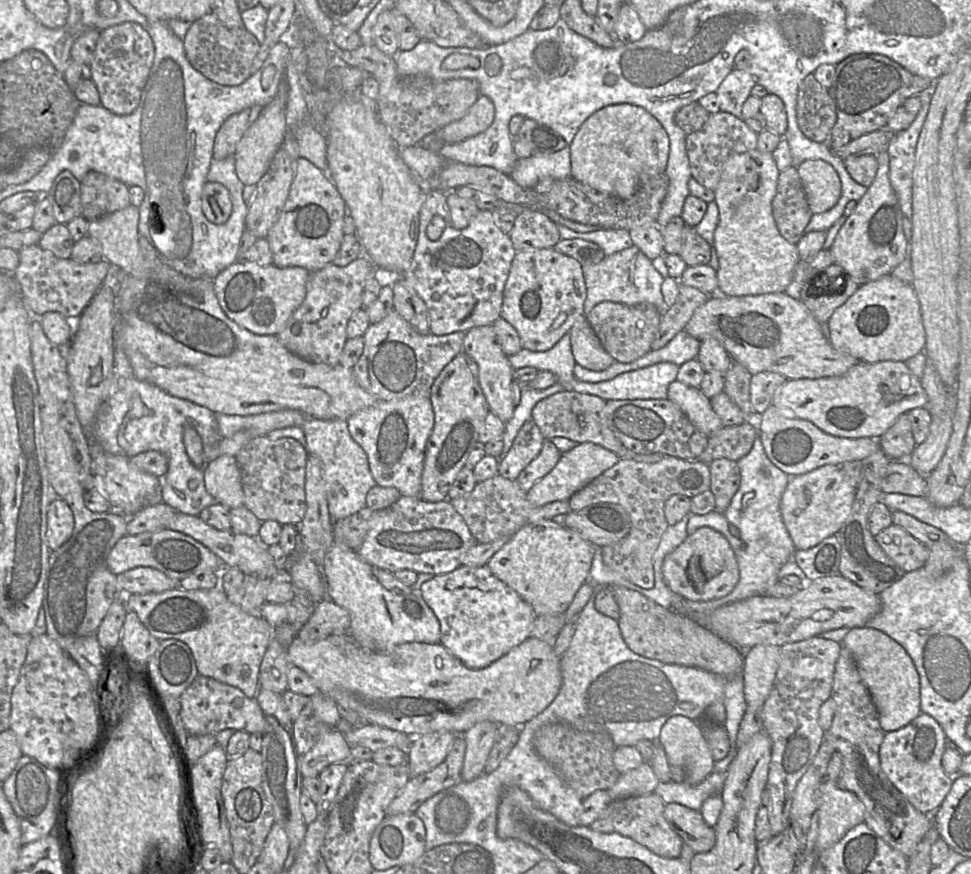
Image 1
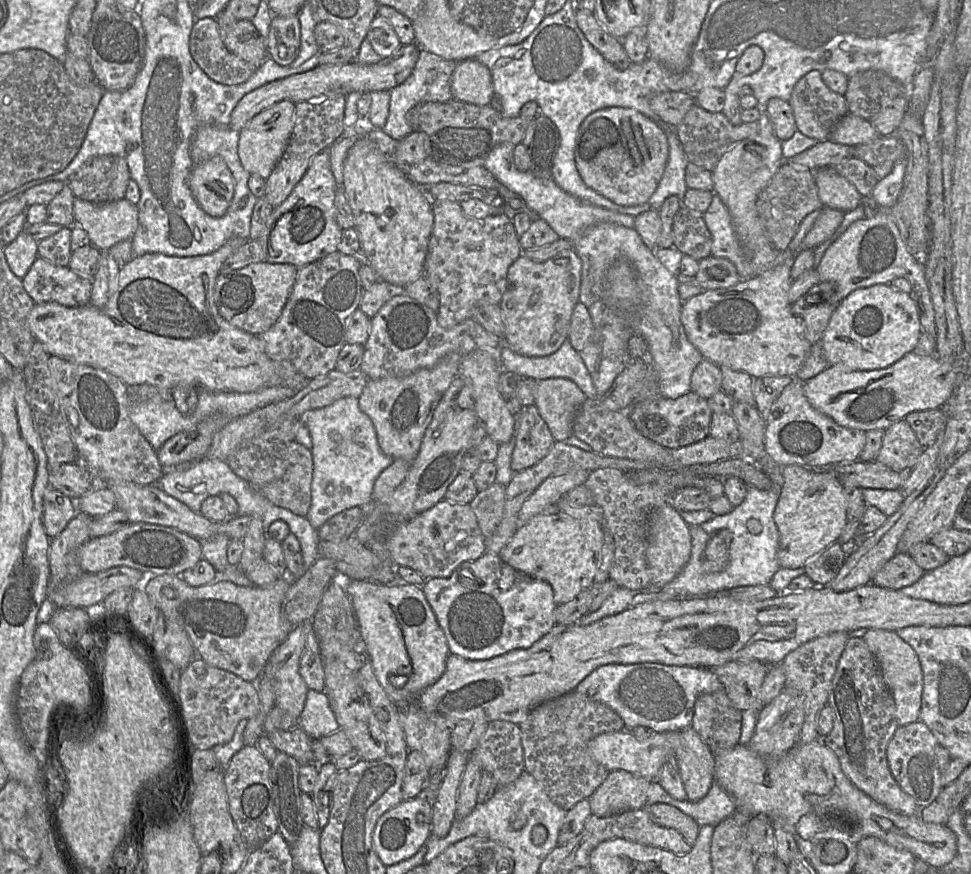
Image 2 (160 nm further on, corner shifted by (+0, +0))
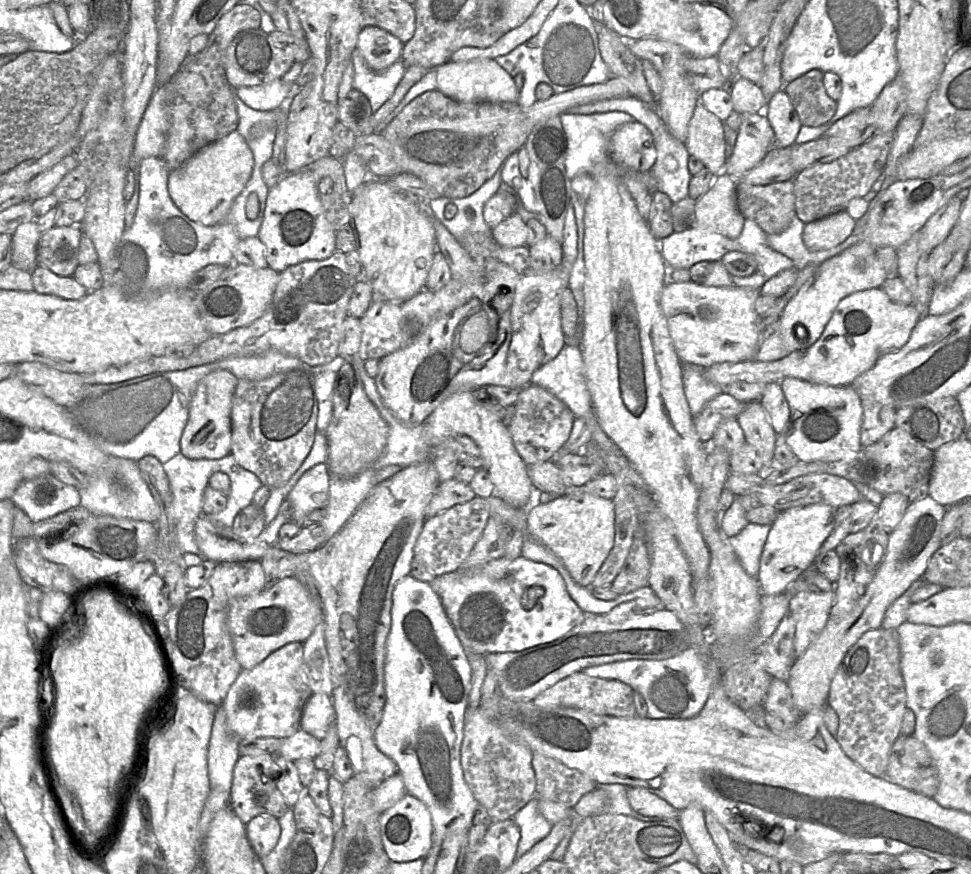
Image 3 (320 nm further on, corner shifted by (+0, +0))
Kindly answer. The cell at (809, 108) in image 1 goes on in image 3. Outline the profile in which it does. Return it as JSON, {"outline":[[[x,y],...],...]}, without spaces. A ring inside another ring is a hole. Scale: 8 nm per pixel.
{"outline":[[[813,69],[784,86],[803,126],[821,126],[836,112],[837,102],[827,94],[823,75]]]}

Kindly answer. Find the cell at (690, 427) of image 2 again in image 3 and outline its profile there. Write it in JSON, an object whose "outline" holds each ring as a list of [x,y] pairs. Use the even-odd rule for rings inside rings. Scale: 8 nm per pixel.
{"outline":[[[725,393],[711,399],[701,412],[694,416],[694,427],[699,439],[703,443],[709,443],[718,424],[726,418],[737,419],[745,405],[746,403]]]}

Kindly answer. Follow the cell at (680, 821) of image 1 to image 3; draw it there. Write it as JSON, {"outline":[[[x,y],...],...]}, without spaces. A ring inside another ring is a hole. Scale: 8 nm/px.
{"outline":[[[628,787],[626,796],[632,809],[643,816],[655,816],[662,820],[679,816],[677,809],[645,788]]]}

